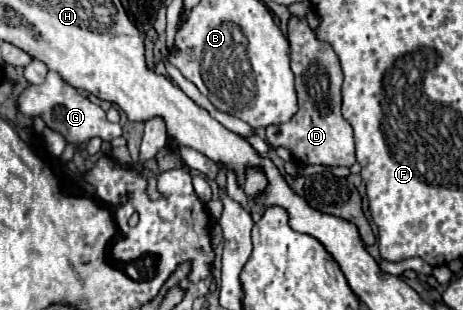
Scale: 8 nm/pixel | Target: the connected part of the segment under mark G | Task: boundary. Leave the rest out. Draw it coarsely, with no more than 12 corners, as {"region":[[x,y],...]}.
{"region":[[56,72],[18,96],[70,144],[112,140],[120,124]]}

